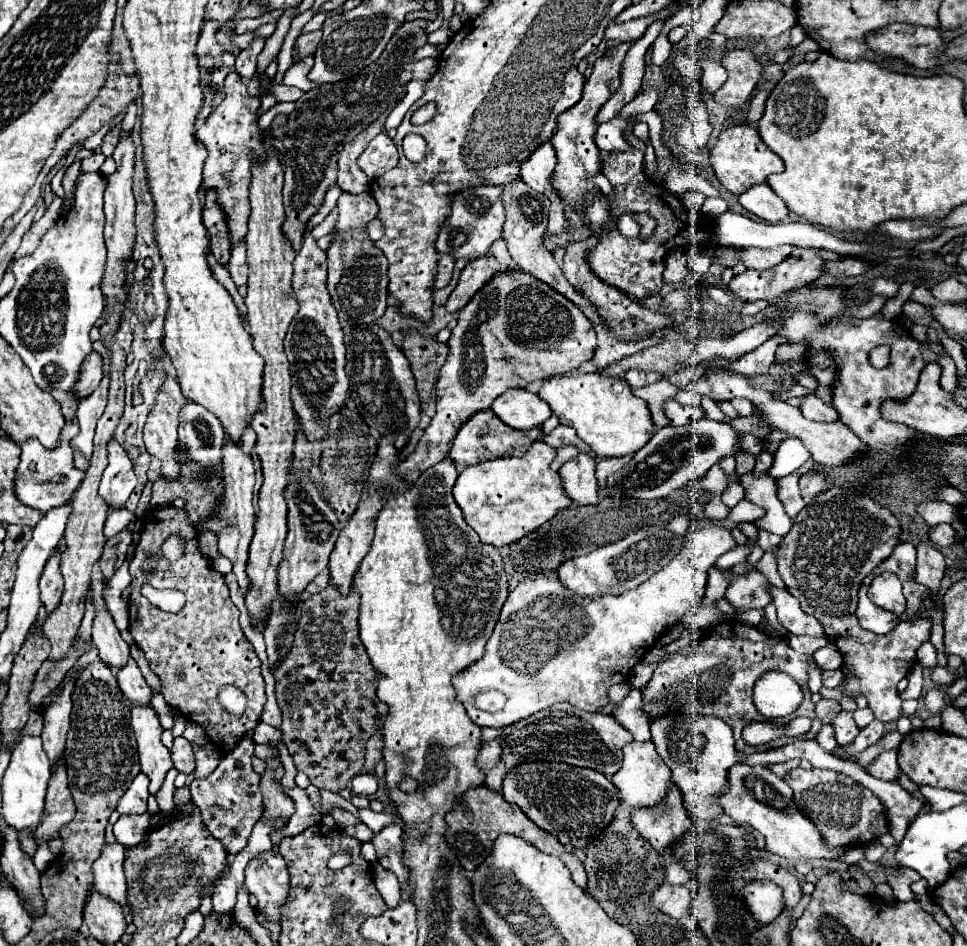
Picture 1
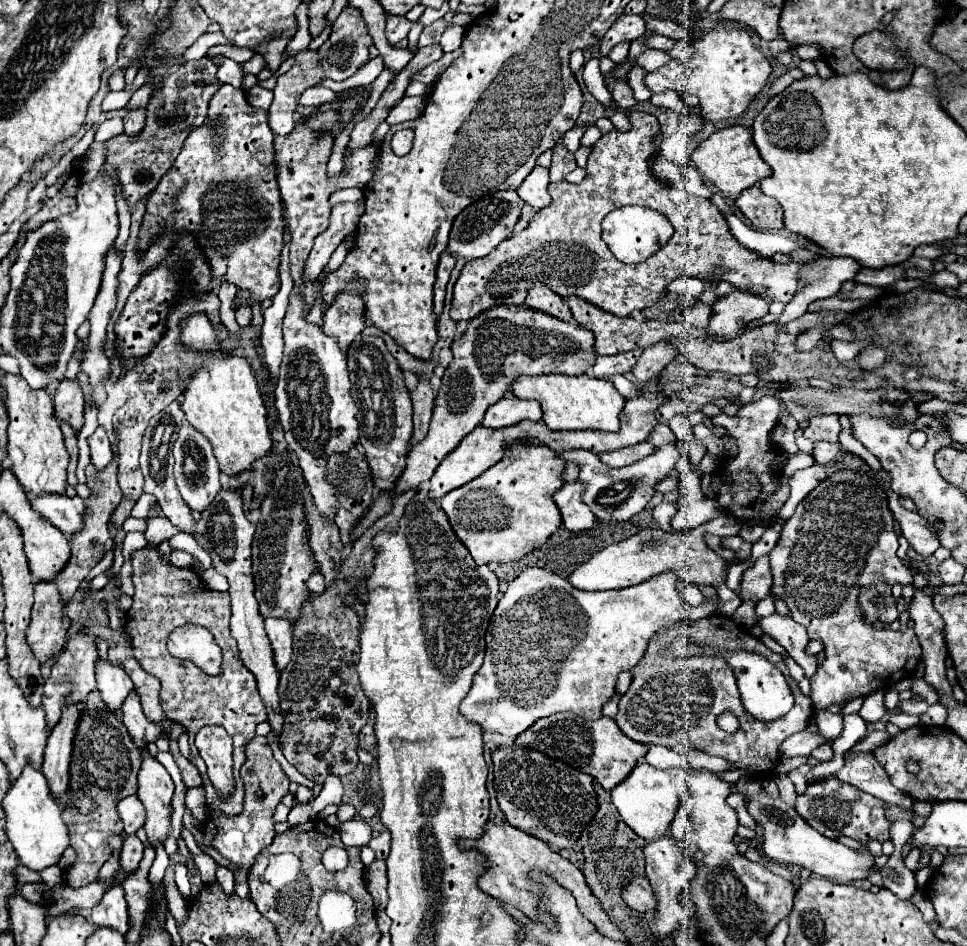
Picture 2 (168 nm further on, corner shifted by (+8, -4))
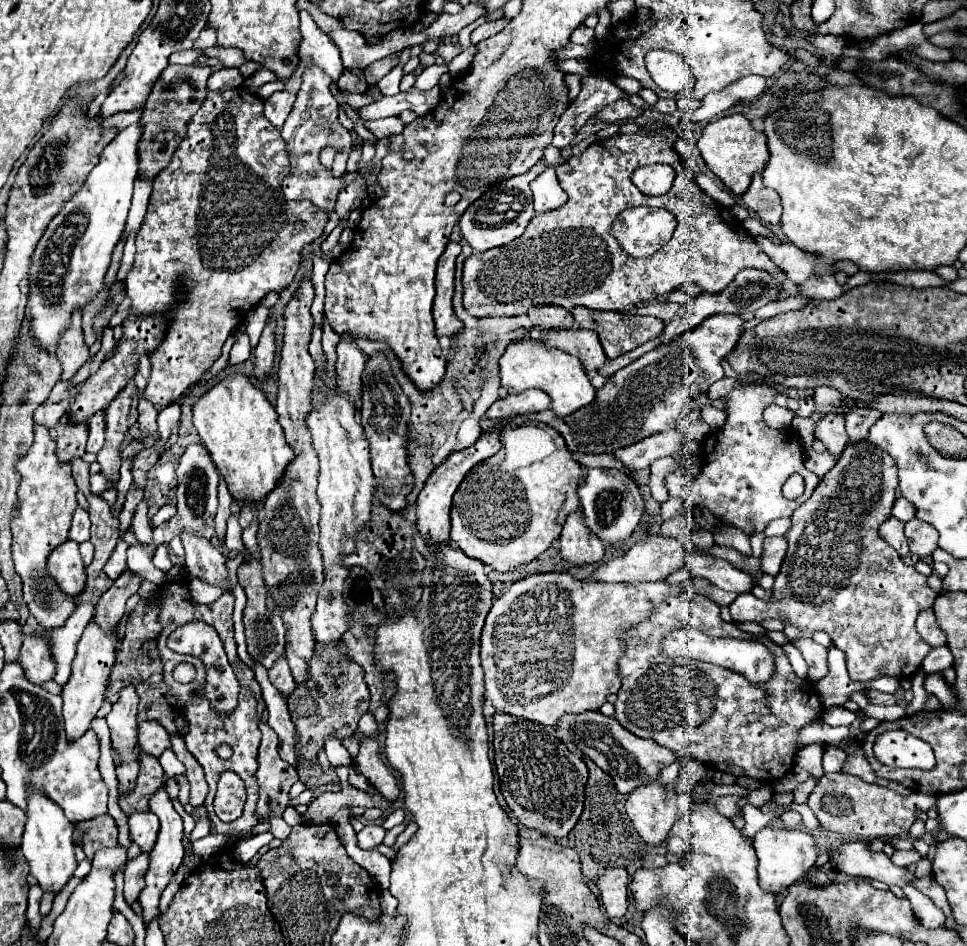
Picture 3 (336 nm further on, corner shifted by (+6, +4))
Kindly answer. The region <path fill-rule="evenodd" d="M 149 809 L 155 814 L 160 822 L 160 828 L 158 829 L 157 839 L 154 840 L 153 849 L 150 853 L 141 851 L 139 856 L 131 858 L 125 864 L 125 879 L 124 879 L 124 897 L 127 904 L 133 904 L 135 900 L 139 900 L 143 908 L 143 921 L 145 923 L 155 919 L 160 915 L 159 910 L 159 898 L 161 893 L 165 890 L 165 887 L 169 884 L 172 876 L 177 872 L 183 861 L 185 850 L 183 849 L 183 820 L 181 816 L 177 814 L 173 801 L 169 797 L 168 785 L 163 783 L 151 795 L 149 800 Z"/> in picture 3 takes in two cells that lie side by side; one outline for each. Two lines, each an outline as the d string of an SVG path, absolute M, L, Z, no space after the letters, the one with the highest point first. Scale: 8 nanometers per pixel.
M163 783L163 785L151 795L149 809L157 816L160 822L160 828L158 829L157 839L154 840L153 849L151 849L149 853L150 861L148 864L148 870L144 876L145 887L141 889L138 898L143 908L142 918L145 923L150 922L150 920L155 919L155 917L160 915L158 906L161 893L169 884L169 880L172 879L171 877L177 872L177 869L179 869L185 854L183 842L181 842L184 838L183 820L181 819L181 816L177 814L173 806L173 801L169 797L168 785L166 785L166 783Z
M142 850L139 856L131 858L131 860L124 865L124 897L127 904L133 904L133 902L139 898L141 889L145 887L144 876L148 870L149 861L149 853Z

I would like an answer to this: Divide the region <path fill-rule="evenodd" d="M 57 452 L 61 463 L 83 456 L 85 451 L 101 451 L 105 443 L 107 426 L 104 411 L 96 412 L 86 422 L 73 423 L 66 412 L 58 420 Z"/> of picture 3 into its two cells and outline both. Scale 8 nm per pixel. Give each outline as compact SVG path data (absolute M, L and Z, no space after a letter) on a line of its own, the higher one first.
M66 410L58 420L55 430L59 434L56 441L58 458L61 463L70 462L74 457L83 456L89 436L88 421L73 423Z
M104 411L96 412L89 417L89 436L86 442L86 451L101 451L105 443L107 426Z

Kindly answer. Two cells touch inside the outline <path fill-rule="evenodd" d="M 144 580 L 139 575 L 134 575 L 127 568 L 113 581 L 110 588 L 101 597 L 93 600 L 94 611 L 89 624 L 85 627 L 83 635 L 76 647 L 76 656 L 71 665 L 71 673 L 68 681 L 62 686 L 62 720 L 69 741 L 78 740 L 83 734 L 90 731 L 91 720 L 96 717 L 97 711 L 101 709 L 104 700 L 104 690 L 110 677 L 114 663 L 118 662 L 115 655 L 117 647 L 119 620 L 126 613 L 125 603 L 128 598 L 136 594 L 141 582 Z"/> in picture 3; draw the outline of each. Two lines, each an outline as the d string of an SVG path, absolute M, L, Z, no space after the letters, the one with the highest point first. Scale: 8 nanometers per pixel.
M128 568L123 571L101 597L93 600L94 611L90 621L97 624L97 627L106 633L116 630L117 623L126 613L125 603L132 594L138 592L143 580L144 578L134 575Z
M89 621L83 635L76 647L76 656L71 665L71 673L68 681L62 686L62 720L69 741L78 740L83 734L90 731L91 720L96 717L104 700L104 690L110 677L114 663L118 662L115 655L117 647L117 629L106 633L97 627L97 624Z

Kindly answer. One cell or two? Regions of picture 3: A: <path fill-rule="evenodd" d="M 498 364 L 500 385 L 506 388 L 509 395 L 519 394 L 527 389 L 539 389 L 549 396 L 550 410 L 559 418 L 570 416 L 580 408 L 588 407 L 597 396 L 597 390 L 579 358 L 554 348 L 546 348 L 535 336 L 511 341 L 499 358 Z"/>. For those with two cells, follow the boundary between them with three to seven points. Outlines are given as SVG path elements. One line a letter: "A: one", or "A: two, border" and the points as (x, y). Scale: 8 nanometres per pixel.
A: one

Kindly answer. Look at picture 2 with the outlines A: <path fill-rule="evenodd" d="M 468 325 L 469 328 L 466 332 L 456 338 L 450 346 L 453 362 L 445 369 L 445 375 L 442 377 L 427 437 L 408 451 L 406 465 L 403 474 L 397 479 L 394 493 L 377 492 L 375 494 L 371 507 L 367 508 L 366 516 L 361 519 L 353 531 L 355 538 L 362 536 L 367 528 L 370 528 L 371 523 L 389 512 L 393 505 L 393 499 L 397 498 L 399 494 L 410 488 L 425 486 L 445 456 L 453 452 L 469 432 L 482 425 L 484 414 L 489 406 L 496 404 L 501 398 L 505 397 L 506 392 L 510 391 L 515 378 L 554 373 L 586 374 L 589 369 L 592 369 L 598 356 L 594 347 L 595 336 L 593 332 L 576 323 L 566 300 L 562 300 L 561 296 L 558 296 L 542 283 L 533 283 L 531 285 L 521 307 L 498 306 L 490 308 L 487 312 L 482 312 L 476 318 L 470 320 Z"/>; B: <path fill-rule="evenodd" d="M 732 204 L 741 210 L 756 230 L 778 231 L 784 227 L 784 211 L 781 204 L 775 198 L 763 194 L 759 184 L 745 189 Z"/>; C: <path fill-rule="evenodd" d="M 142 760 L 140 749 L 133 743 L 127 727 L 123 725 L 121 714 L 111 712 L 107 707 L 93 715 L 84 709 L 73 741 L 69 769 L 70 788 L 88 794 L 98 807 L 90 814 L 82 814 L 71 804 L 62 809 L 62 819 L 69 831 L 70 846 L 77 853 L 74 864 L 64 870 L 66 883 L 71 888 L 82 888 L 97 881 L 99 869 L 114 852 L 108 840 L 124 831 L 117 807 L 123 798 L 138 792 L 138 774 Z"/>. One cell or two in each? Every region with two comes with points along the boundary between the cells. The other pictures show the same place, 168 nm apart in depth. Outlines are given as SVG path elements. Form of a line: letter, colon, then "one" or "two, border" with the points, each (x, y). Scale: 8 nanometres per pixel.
A: two, border (521, 305), (548, 313), (564, 321), (574, 322)
B: one
C: one

